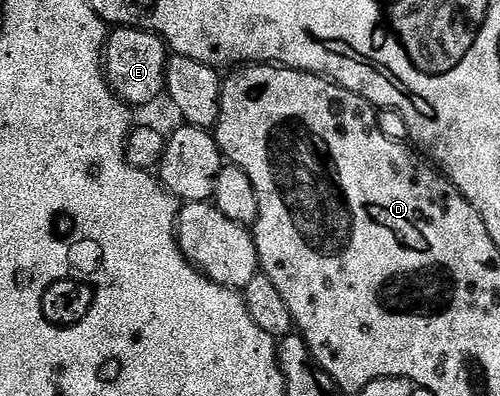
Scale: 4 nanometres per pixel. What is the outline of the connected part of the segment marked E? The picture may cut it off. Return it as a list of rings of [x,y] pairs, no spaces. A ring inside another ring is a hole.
[[[119,27],[111,30],[106,40],[104,52],[106,81],[123,103],[134,109],[146,107],[158,94],[161,96],[165,92],[167,58],[168,48],[166,42],[159,35],[155,35],[153,31],[141,31],[139,27]]]

